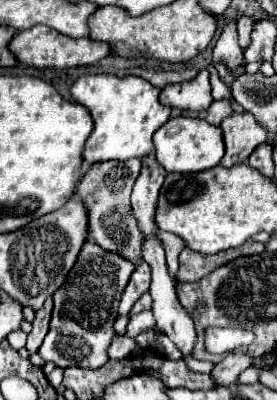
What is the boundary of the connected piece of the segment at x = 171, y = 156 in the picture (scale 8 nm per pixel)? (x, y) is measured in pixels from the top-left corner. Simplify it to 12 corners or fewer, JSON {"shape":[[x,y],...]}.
{"shape":[[191,117],[169,119],[153,135],[169,173],[219,165],[219,127]]}

